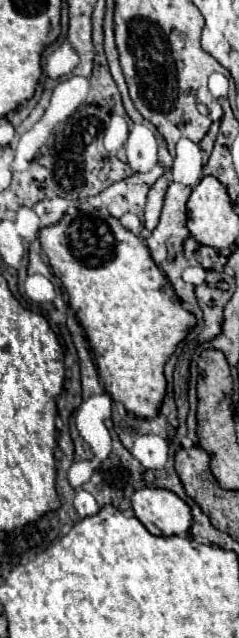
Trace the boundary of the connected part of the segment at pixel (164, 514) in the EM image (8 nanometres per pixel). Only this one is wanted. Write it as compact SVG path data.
M142 488L132 496L134 516L154 536L184 536L192 526L186 502L162 488Z

